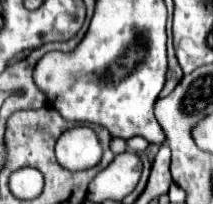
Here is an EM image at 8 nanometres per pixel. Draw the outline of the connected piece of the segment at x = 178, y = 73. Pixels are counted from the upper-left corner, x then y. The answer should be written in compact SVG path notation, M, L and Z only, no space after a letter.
M169 36L169 42L167 42L167 52L169 52L169 72L167 72L167 82L165 82L165 88L161 90L161 96L167 96L171 94L171 90L179 84L179 80L183 78L183 70L175 58L175 50L173 50L173 42L171 42L171 36Z

